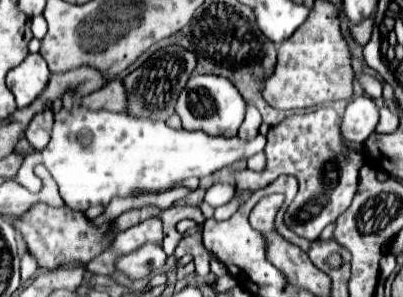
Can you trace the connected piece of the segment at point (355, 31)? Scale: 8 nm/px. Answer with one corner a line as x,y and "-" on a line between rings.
365,19
363,23
347,23
349,27
349,33
351,33
351,39
357,43
357,45
367,45
369,39
371,39
371,29
373,29
373,19

